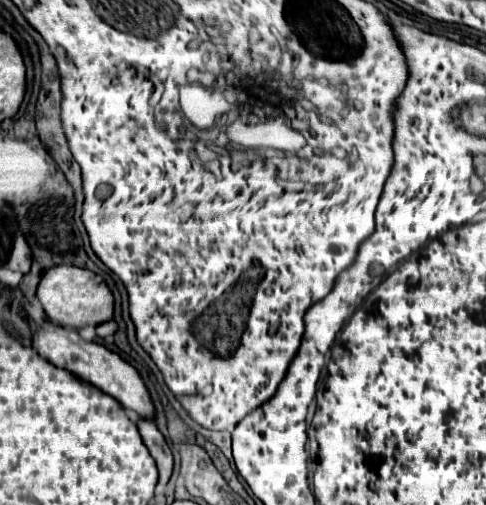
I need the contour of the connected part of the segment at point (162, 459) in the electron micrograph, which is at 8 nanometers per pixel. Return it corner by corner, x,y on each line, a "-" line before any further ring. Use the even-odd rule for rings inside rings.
139,420
137,422
139,434
143,438
143,444
149,448
151,456
157,462
159,468
159,484
167,484
171,478
171,470
173,470
173,456
171,450
163,438
163,434
157,430
157,426
151,420

